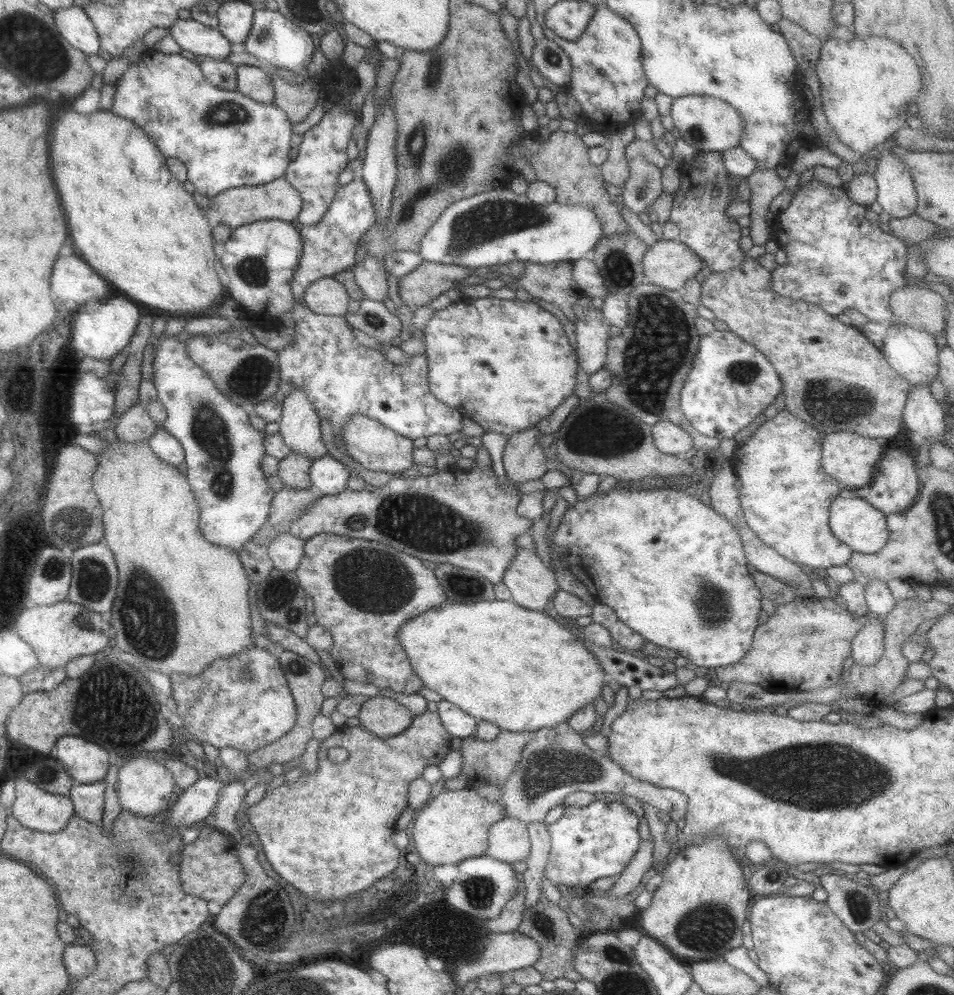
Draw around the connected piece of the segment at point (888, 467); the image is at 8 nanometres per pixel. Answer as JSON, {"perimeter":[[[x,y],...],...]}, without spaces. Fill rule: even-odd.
{"perimeter":[[[887,448],[876,467],[866,501],[886,516],[904,513],[917,500],[921,490],[917,467],[914,455],[902,448]]]}

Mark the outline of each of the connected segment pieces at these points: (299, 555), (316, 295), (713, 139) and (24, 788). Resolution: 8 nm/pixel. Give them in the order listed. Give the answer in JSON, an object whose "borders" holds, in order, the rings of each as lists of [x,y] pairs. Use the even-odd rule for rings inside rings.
{"borders":[[[[282,532],[270,539],[268,557],[277,570],[296,571],[304,557],[306,541],[290,532]]],[[[322,277],[305,290],[305,304],[316,314],[337,317],[348,313],[350,296],[346,287],[334,277]]],[[[689,95],[676,98],[672,102],[670,120],[680,131],[682,139],[698,152],[722,152],[740,147],[745,134],[745,123],[742,116],[728,102],[705,95]]],[[[16,778],[16,800],[10,813],[31,830],[46,833],[61,832],[75,815],[72,799],[50,794],[28,778]]]]}

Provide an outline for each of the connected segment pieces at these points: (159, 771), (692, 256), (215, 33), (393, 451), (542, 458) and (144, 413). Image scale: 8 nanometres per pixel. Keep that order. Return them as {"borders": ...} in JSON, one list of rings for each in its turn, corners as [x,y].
{"borders":[[[[134,758],[126,762],[118,772],[118,798],[123,809],[143,817],[156,819],[172,808],[178,794],[177,781],[164,762],[154,762],[148,758]]],[[[660,239],[656,241],[643,258],[644,274],[650,283],[665,288],[666,290],[680,291],[685,282],[695,278],[702,268],[702,259],[692,249],[682,244],[679,240]]],[[[178,19],[169,28],[169,34],[180,45],[194,55],[225,60],[231,53],[231,42],[218,28],[206,26],[197,20]]],[[[352,414],[352,418],[344,424],[342,428],[342,441],[348,455],[362,464],[366,470],[373,470],[374,472],[390,472],[398,475],[408,468],[415,467],[414,457],[414,444],[412,439],[406,438],[390,428],[386,428],[384,424],[366,416],[366,414]]],[[[536,426],[510,435],[503,451],[503,465],[510,484],[541,478],[551,469],[546,448],[538,443],[540,432]]],[[[138,402],[130,407],[114,426],[115,432],[124,442],[142,442],[154,436],[160,425],[152,420],[146,404]]]]}

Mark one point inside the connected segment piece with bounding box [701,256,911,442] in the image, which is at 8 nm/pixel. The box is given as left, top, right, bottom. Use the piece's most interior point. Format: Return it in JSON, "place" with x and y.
{"place":[834,378]}

